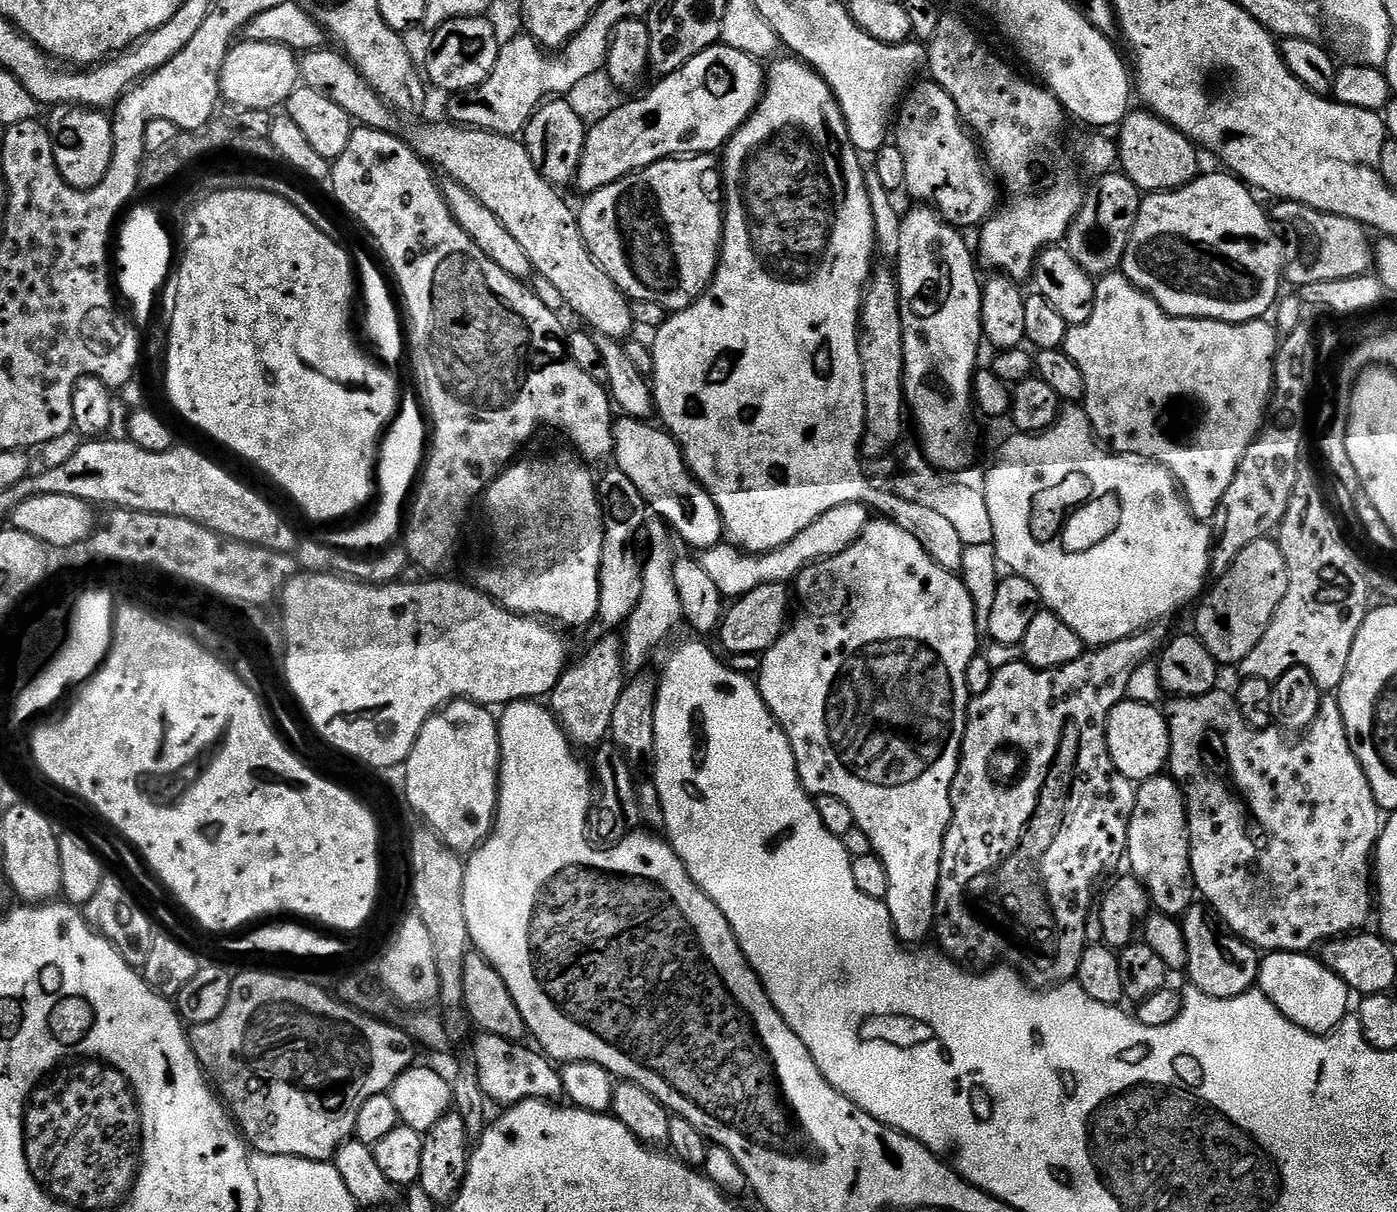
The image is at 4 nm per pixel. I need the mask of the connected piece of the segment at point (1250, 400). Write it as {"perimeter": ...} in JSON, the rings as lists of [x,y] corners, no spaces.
{"perimeter":[[[1117,270],[1096,280],[1094,314],[1090,314],[1086,322],[1069,327],[1062,351],[1071,358],[1074,366],[1078,366],[1078,370],[1082,370],[1082,378],[1086,378],[1086,394],[1082,407],[1097,437],[1117,453],[1139,456],[1142,460],[1150,460],[1168,469],[1180,485],[1180,491],[1188,501],[1189,510],[1196,515],[1197,520],[1208,522],[1215,512],[1217,515],[1221,511],[1226,490],[1230,490],[1230,482],[1234,482],[1246,450],[1260,435],[1261,428],[1265,427],[1268,402],[1272,399],[1272,371],[1276,365],[1277,347],[1278,333],[1267,319],[1251,320],[1245,324],[1227,324],[1221,320],[1193,320],[1186,316],[1172,316],[1169,312],[1164,312],[1162,306],[1154,302],[1154,298],[1147,296],[1142,289],[1135,288],[1124,277],[1123,271]]]}

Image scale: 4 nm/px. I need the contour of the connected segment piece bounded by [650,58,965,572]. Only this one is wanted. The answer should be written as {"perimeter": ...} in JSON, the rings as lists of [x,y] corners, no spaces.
{"perimeter":[[[776,58],[767,65],[766,83],[764,85],[764,95],[761,96],[756,109],[748,116],[748,121],[741,126],[733,136],[728,139],[727,144],[722,149],[722,172],[724,168],[724,196],[722,195],[722,211],[724,214],[724,239],[720,250],[720,265],[716,267],[716,277],[713,278],[707,290],[698,297],[688,308],[683,308],[680,312],[671,313],[665,319],[662,327],[655,329],[653,340],[650,340],[652,350],[652,375],[650,383],[652,386],[652,398],[654,401],[655,411],[658,413],[659,423],[663,425],[668,433],[680,445],[680,451],[684,454],[684,463],[688,466],[688,471],[695,476],[696,481],[705,488],[714,502],[714,506],[718,508],[722,518],[724,519],[724,534],[727,543],[740,549],[743,553],[764,553],[778,550],[784,547],[792,538],[796,538],[802,533],[812,522],[814,522],[822,514],[826,514],[828,510],[832,510],[836,506],[845,506],[846,503],[858,503],[864,505],[865,508],[873,513],[879,514],[881,517],[889,520],[895,520],[896,524],[902,530],[909,532],[914,538],[918,538],[918,542],[922,542],[922,546],[926,550],[926,554],[930,554],[930,558],[934,558],[934,562],[938,562],[938,566],[953,571],[961,571],[964,547],[961,544],[957,531],[950,526],[949,521],[939,515],[937,511],[930,510],[929,507],[918,506],[915,502],[908,502],[903,498],[891,494],[889,491],[883,492],[880,488],[875,488],[870,481],[864,477],[864,468],[860,465],[862,461],[862,435],[864,432],[864,415],[866,414],[866,406],[864,405],[864,379],[862,378],[862,362],[860,361],[860,347],[858,346],[857,332],[860,330],[860,304],[864,300],[864,289],[868,287],[868,281],[874,271],[873,258],[877,255],[874,214],[871,213],[871,202],[867,194],[867,186],[864,184],[865,165],[860,165],[862,160],[861,153],[850,142],[850,134],[846,130],[846,122],[842,114],[838,102],[834,98],[834,94],[830,90],[830,86],[818,75],[814,69],[809,68],[807,64],[796,58],[787,58],[788,60],[780,60]]]}

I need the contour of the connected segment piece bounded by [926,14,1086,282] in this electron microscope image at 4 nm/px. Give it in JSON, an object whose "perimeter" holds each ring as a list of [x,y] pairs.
{"perimeter":[[[941,15],[938,30],[926,48],[926,68],[932,71],[931,79],[954,98],[960,119],[978,141],[987,167],[1000,175],[999,183],[1004,183],[1012,195],[1012,201],[979,229],[979,259],[982,264],[984,259],[993,273],[1027,281],[1040,253],[1069,235],[1084,201],[1085,185],[1080,185],[1080,176],[1060,141],[1065,110],[1050,89],[1035,79],[1019,76],[956,16]]]}

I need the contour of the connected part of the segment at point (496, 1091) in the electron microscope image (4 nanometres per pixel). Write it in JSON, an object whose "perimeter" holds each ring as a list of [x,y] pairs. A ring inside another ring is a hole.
{"perimeter":[[[480,1034],[477,1037],[476,1048],[473,1047],[471,1053],[477,1060],[481,1090],[493,1105],[496,1103],[500,1104],[499,1106],[511,1106],[524,1100],[556,1102],[564,1096],[562,1078],[557,1065],[535,1047],[523,1048],[525,1046],[523,1043],[487,1034]]]}

